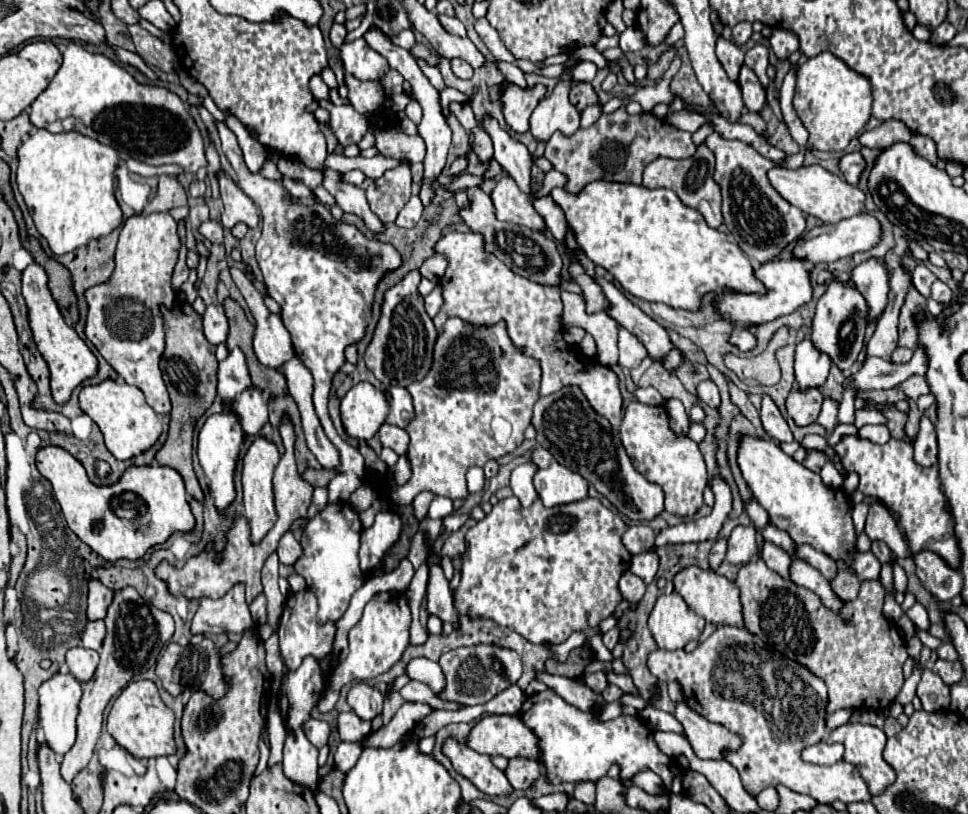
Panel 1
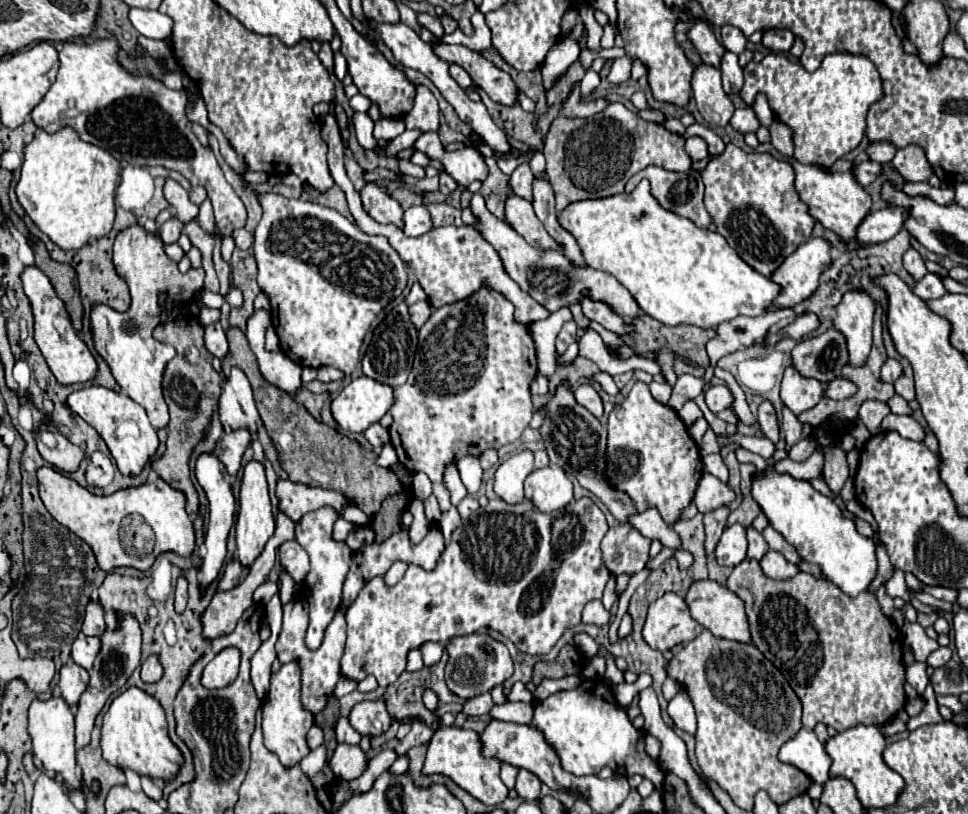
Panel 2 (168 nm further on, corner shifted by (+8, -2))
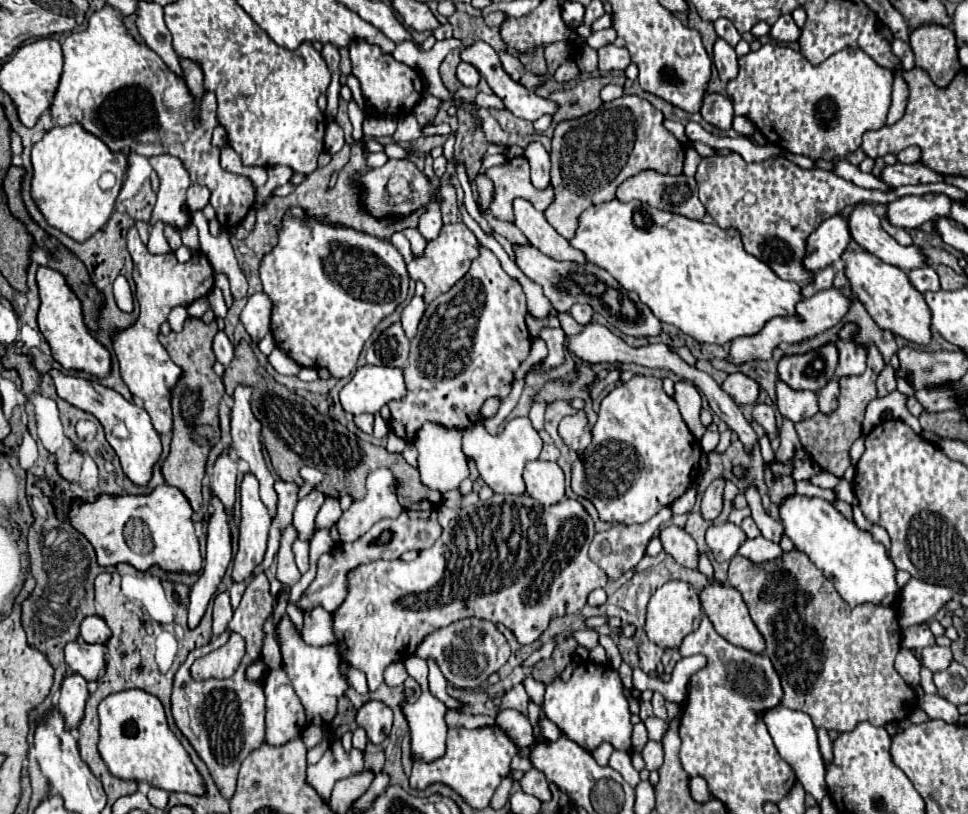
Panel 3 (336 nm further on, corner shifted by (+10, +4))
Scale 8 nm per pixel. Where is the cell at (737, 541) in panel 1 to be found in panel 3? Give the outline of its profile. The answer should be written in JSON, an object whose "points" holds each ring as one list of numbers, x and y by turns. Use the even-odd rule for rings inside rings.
{"points":[[731,522,713,524,705,532,705,542,711,548,717,562,731,560,745,540,747,540,745,532]]}

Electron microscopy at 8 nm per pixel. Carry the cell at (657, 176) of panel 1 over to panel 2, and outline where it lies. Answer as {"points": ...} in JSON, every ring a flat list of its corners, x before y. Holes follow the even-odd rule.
{"points":[[647,166,647,168,643,168,639,174,635,174,635,176,629,178,625,190,627,190,627,192,633,192,635,186,637,186,643,178,647,178,647,180,651,182,651,194,657,198,657,202,659,202,665,210,671,210,671,212,675,212,675,214,679,214,679,216,683,216,683,218,693,220,699,228,709,228,711,216,709,216,709,212,707,212,707,208,705,208,705,204,703,204,703,188,705,188,705,186,703,186,701,174,699,174,697,170,691,168,691,170,687,170,687,174,685,174,685,172,679,174,679,172,663,170,661,166]]}

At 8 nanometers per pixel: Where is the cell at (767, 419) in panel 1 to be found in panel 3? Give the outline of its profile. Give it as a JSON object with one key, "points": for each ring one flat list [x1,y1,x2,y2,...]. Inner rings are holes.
{"points":[[755,404,751,416,753,416,753,420,757,424,761,424,767,430,767,434,775,434,777,432,777,428,775,428,775,414,773,414,771,406,767,406,767,404]]}

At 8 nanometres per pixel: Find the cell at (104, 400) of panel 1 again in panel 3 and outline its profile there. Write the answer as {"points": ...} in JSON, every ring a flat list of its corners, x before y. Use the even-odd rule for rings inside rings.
{"points":[[55,368,49,370,49,376,53,378,53,382,57,386,59,398,63,398,65,402,73,404,79,410,93,414,103,424,105,434,107,434,107,442,117,452,127,478,137,486,147,486,151,480,151,474,153,474,153,466,157,464,157,460,161,456,161,440,151,424,149,414,143,408,127,402,119,392,115,392,103,384,97,384,93,380,69,376,69,374,63,374,61,370,55,370]]}

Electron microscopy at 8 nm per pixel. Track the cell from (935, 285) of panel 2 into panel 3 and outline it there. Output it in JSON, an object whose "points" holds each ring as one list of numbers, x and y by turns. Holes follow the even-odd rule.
{"points":[[925,266,925,268,917,268,909,272,909,280,911,284,923,294,929,290,939,290,939,276,933,270,933,266]]}

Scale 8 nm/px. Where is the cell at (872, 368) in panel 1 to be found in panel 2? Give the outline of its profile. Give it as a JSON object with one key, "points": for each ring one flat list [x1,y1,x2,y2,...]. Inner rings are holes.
{"points":[[843,376,831,380,825,390,825,396,833,398,833,400,845,400,851,394,855,394,855,382,847,382,847,378,843,378]]}

